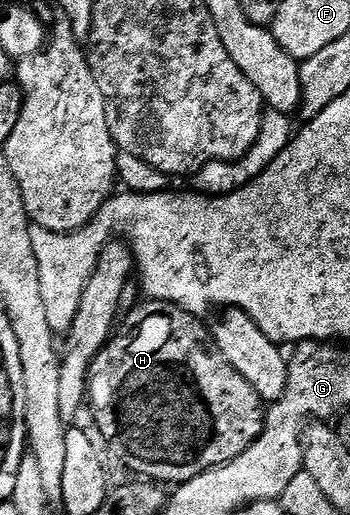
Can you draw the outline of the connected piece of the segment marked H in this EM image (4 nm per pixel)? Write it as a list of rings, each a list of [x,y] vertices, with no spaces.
[[[144,299],[142,303],[127,317],[122,317],[123,333],[120,336],[119,333],[112,335],[107,345],[92,360],[89,373],[89,408],[91,404],[92,410],[95,411],[95,424],[99,427],[100,434],[107,439],[108,446],[123,459],[125,467],[136,472],[136,477],[162,482],[167,486],[178,486],[184,480],[200,476],[205,470],[216,468],[218,464],[228,464],[230,460],[241,455],[263,432],[265,402],[259,397],[257,390],[253,390],[253,386],[249,386],[249,382],[245,382],[245,378],[241,378],[241,374],[237,374],[237,370],[229,366],[225,354],[221,354],[221,350],[215,344],[214,335],[209,331],[208,325],[207,328],[203,325],[204,321],[200,317],[164,300]]]

